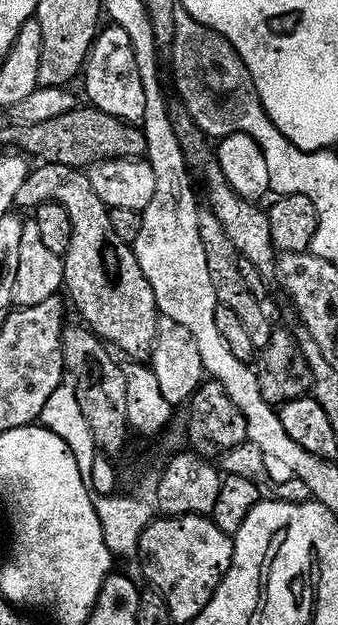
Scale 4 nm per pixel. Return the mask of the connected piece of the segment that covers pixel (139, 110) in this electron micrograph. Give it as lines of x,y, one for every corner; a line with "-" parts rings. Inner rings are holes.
111,24
100,29
99,37
91,45
91,54
87,57
85,79
87,78
87,98
94,109
109,116
117,116
123,122
142,123
145,116
145,84
141,84
141,72
137,72
137,56
133,56
133,44
128,34
120,26

